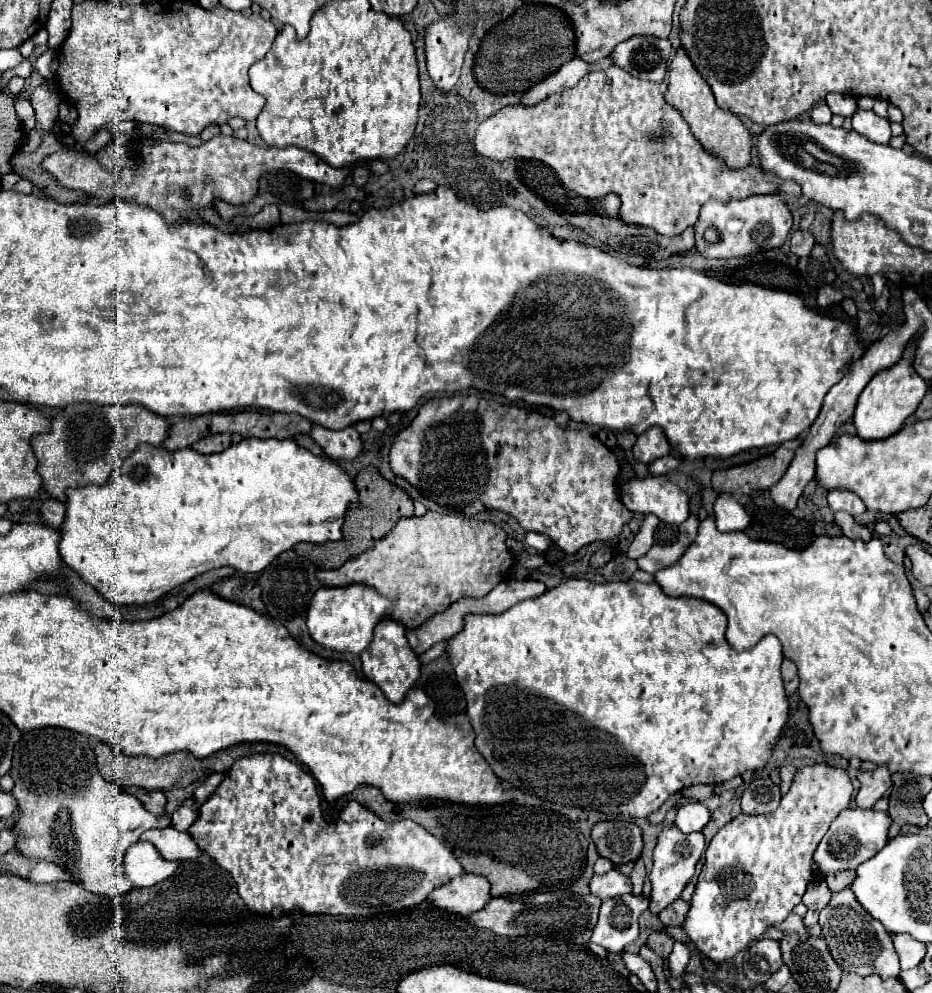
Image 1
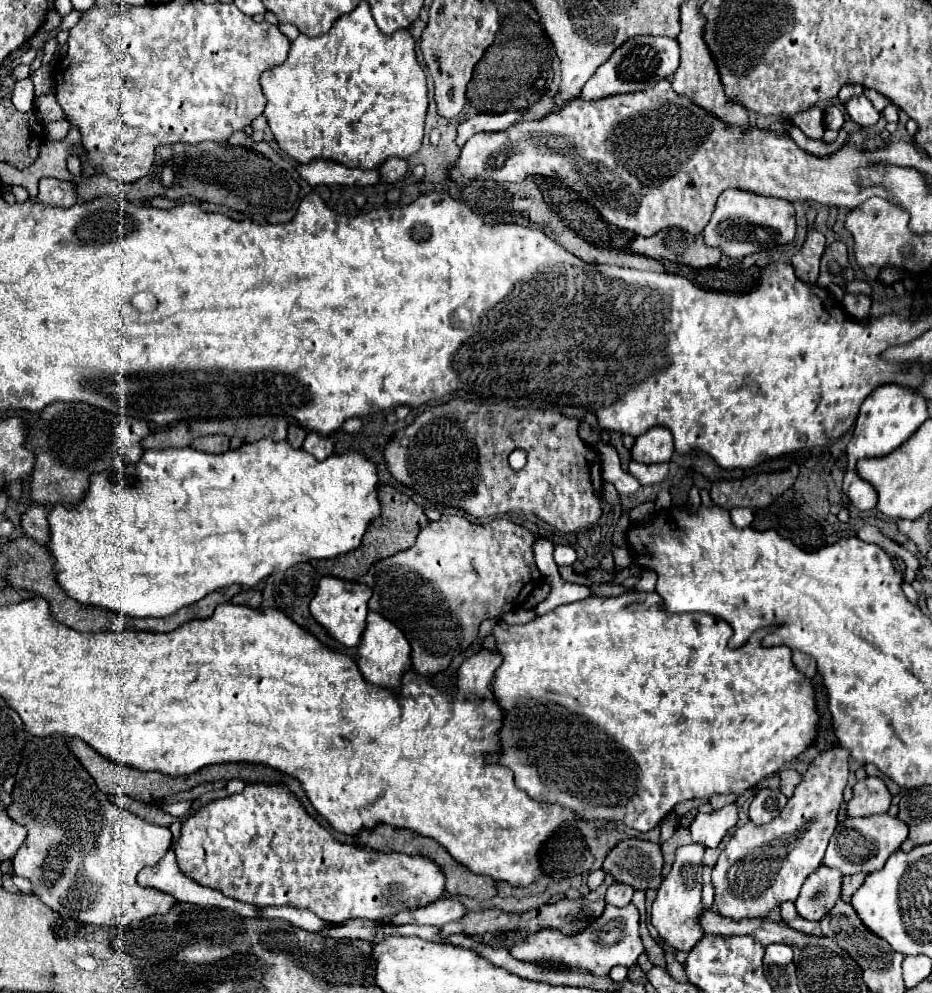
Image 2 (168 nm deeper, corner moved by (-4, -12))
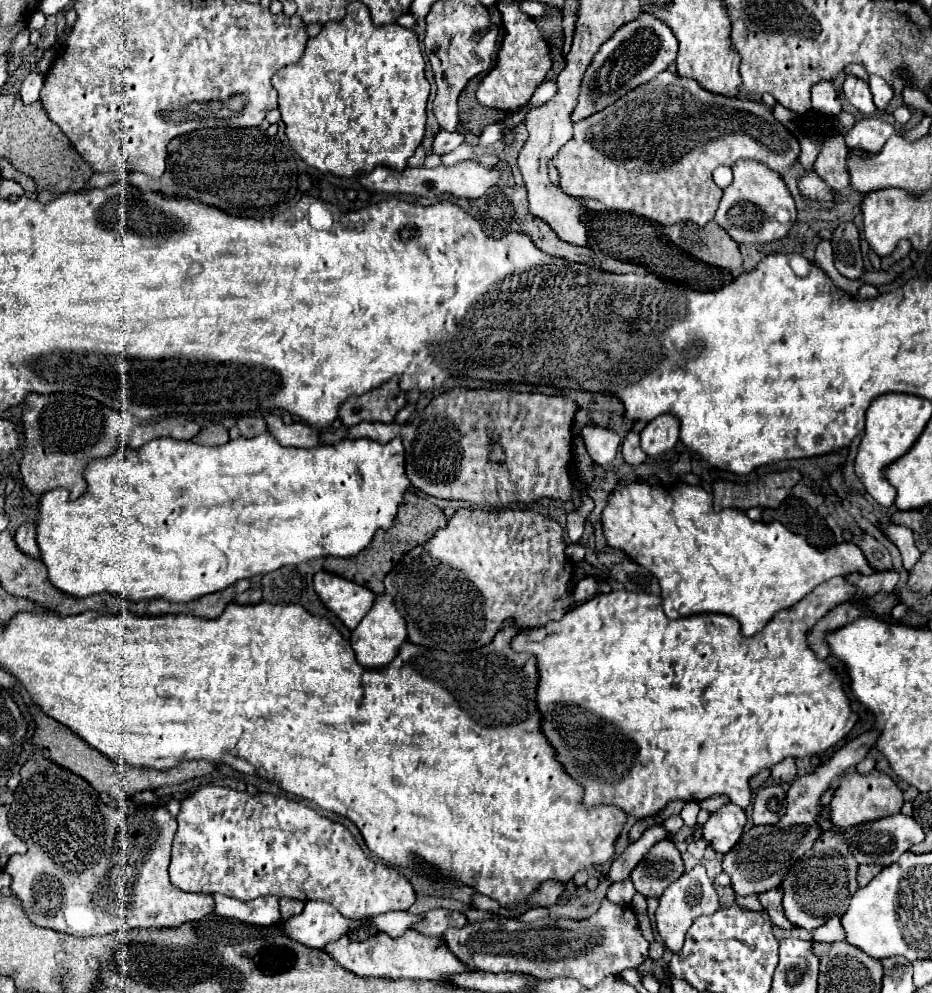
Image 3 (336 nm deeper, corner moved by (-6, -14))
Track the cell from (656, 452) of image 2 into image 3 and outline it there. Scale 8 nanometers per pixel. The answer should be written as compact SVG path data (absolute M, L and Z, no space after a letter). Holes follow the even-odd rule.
M670 414L658 416L656 420L650 420L646 428L640 432L642 450L650 456L662 454L674 448L674 444L678 442L678 434L680 434L680 422L676 416Z

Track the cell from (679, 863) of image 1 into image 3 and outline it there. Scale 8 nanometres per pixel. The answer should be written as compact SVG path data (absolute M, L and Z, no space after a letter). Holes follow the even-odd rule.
M698 864L692 870L684 872L684 876L680 876L674 884L670 884L670 888L660 896L660 906L656 910L656 928L664 946L672 952L680 952L680 944L684 944L684 936L692 926L692 922L702 914L716 912L716 908L720 908L718 894L704 866Z

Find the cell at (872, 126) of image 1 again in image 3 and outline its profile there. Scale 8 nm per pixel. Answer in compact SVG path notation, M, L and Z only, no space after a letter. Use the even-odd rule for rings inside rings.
M846 76L842 90L844 90L846 102L850 106L854 106L860 114L868 116L868 114L872 114L876 110L874 102L872 102L872 92L868 88L868 82L864 82L864 80L856 78L856 76Z

